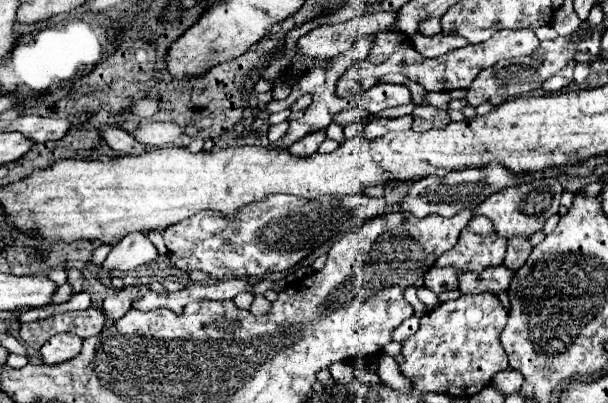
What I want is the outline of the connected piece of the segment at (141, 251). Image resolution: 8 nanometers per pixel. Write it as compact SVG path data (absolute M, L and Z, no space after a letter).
M134 232L132 236L124 236L120 244L112 248L102 266L106 270L132 270L156 260L156 256L156 246L142 232Z

